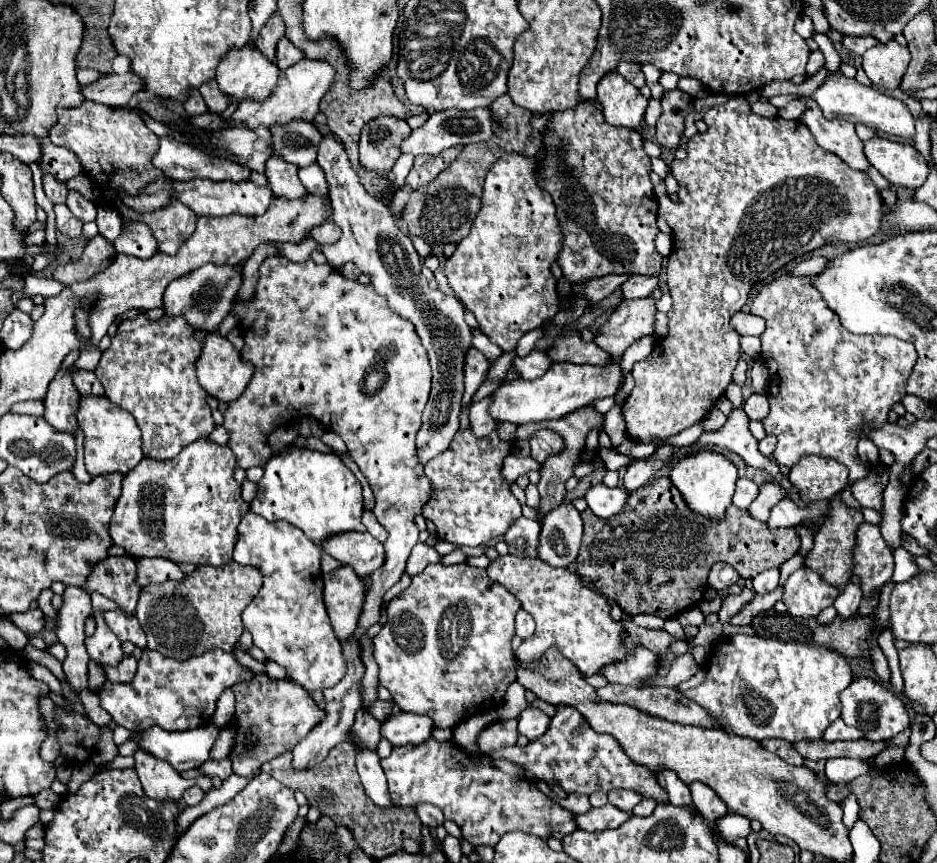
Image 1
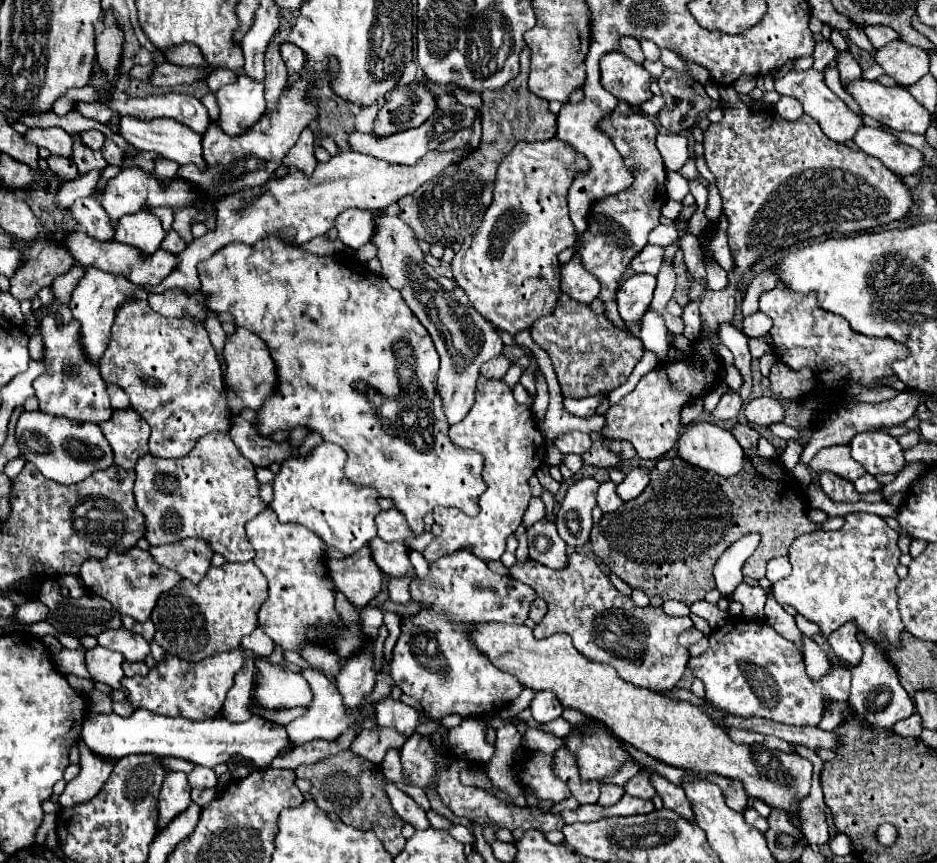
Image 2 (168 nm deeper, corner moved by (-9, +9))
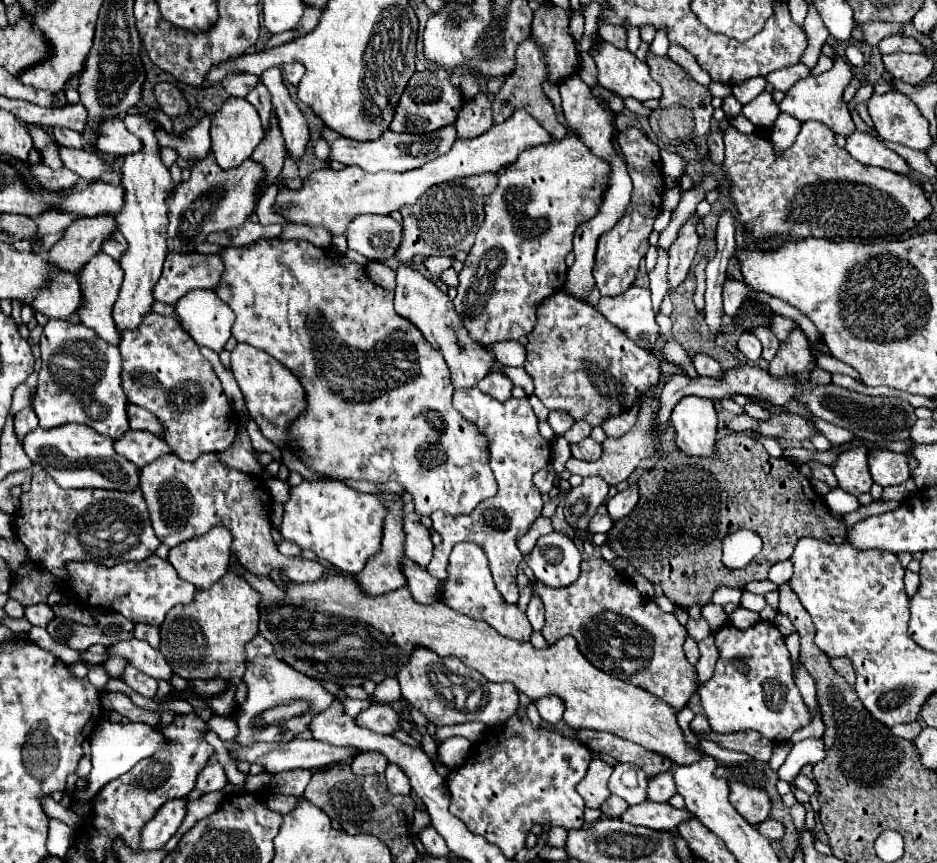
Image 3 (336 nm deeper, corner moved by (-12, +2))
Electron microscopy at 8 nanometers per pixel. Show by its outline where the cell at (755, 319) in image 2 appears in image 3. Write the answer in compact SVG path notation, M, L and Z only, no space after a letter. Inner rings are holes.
M745 331L745 333L741 335L741 339L739 339L739 351L741 351L749 361L755 363L755 361L761 359L763 347L761 347L761 341L759 341L753 333Z

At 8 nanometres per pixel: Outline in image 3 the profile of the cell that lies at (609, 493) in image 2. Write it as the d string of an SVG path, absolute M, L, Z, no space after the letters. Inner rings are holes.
M601 505L595 513L595 517L589 521L589 531L591 533L607 533L611 529L611 525L613 525L613 519L609 517L605 505Z

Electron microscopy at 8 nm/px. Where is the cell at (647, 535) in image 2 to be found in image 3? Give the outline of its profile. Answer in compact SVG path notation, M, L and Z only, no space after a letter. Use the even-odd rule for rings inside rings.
M729 433L719 439L717 459L687 457L683 451L675 449L663 455L651 471L643 473L637 485L639 503L627 517L613 523L605 545L611 547L617 557L627 559L637 569L637 573L647 577L653 585L659 585L665 597L683 609L711 603L715 589L721 585L743 589L749 581L765 581L771 565L791 557L799 537L815 537L829 543L841 543L847 535L845 523L831 517L823 497L815 493L809 479L799 473L797 465L789 463L787 459L769 457L757 439L747 435ZM739 529L755 531L763 539L763 549L761 555L749 563L749 567L741 571L729 571L721 563L721 543L729 533Z

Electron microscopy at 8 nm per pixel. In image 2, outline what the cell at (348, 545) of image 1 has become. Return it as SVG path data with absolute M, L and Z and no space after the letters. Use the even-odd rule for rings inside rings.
M374 538L370 542L370 548L374 554L374 562L380 566L380 570L386 576L390 576L390 578L404 578L404 576L416 578L414 568L408 558L408 550L404 544L398 544L398 542L388 544L380 538Z

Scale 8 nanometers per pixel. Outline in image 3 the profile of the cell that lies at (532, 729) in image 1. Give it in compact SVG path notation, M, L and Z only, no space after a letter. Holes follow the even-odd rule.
M543 697L543 699L535 701L535 705L539 709L541 719L549 725L557 725L563 717L563 711L565 711L565 705L559 697Z

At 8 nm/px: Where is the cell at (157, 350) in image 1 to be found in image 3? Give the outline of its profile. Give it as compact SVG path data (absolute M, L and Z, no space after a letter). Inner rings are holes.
M153 311L147 313L139 329L127 329L127 333L121 333L119 351L123 357L121 383L127 399L151 411L161 421L163 441L171 447L171 453L175 457L191 463L205 451L223 451L233 443L239 431L239 417L233 413L233 407L229 405L211 363L201 355L199 345L173 317L165 317Z

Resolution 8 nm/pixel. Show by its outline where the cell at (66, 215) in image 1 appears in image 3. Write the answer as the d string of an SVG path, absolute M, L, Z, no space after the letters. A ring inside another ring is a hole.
M119 231L111 233L111 237L107 237L107 241L103 241L103 247L101 247L101 251L111 255L113 259L119 259L125 249L127 249L127 243Z

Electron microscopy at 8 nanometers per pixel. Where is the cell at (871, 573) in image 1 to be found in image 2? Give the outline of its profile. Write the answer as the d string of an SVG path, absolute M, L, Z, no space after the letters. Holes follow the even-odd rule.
M864 512L848 514L844 526L836 532L816 530L816 532L798 536L792 542L790 552L788 552L788 558L792 564L792 574L770 586L772 598L778 604L790 604L806 620L818 624L820 634L824 638L828 638L834 630L838 630L846 622L854 622L858 632L862 632L866 636L866 644L862 646L864 656L862 656L860 664L850 668L850 674L852 674L850 706L868 724L872 724L876 728L886 728L886 730L892 728L898 720L904 720L912 714L912 700L910 700L908 692L902 688L902 684L898 680L898 672L892 666L892 662L888 662L888 652L886 652L886 646L900 646L900 636L904 632L904 624L902 624L900 612L898 612L898 594L896 594L896 586L900 580L896 574L896 566L900 564L898 558L902 554L896 544L898 538L900 538L900 534L896 530L892 530L876 514L864 514Z

